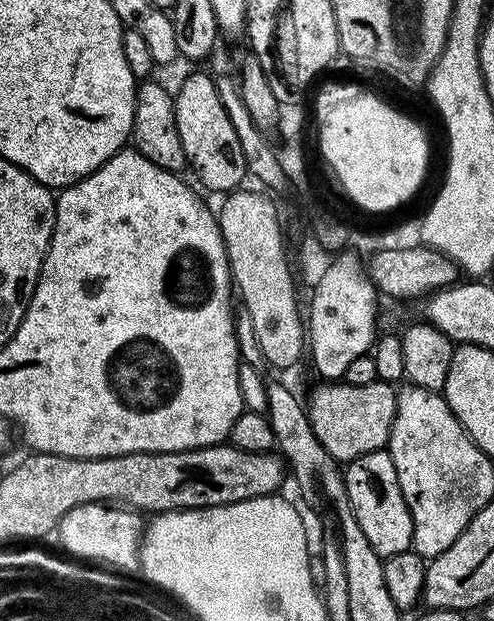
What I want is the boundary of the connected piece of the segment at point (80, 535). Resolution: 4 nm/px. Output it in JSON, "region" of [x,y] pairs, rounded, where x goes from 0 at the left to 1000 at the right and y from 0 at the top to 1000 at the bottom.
{"region":[[[219,808],[170,812],[134,826],[119,844],[119,860],[132,866],[138,892],[158,902],[172,894],[198,894],[213,907],[221,900],[227,915],[275,921],[289,866],[285,836],[277,823],[251,813],[223,813]]]}

